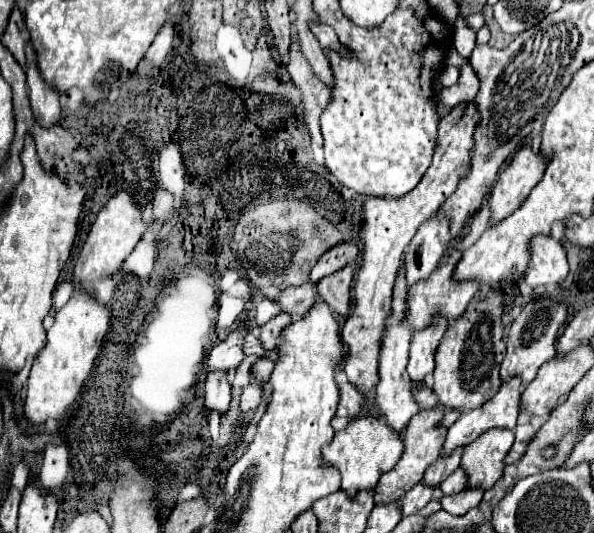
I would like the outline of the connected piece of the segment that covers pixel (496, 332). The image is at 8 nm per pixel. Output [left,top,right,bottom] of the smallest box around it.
[433,293,505,413]

